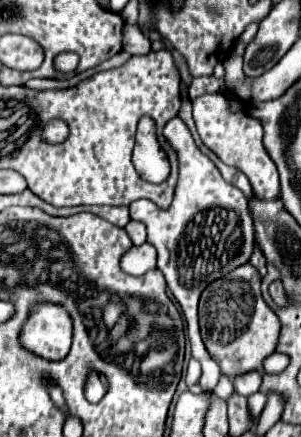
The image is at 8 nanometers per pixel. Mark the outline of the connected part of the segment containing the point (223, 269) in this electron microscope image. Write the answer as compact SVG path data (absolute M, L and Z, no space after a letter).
M174 117L164 127L164 137L178 151L180 177L174 193L174 201L168 209L160 209L152 201L134 201L130 205L130 219L142 221L148 231L148 243L158 251L158 269L164 273L168 289L180 303L186 319L188 339L192 345L192 357L202 365L200 387L212 391L220 381L218 363L206 351L200 327L198 327L198 299L200 291L212 281L224 277L238 265L250 259L254 247L254 225L246 205L246 197L230 183L222 179L216 165L196 147L190 129L180 117Z

